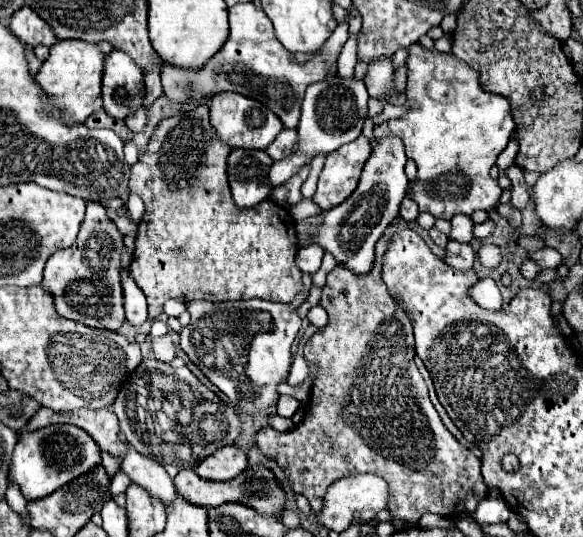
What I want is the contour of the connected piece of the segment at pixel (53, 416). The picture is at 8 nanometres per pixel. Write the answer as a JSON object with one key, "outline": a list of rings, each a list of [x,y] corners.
{"outline":[[[42,407],[26,425],[24,431],[36,431],[40,427],[46,425],[76,425],[80,429],[84,429],[102,451],[108,451],[112,455],[122,455],[126,451],[126,447],[122,445],[122,437],[120,437],[120,427],[118,427],[118,417],[114,415],[114,411],[110,409],[76,409],[76,411],[64,411],[64,413],[56,413],[50,411],[46,407]]]}

